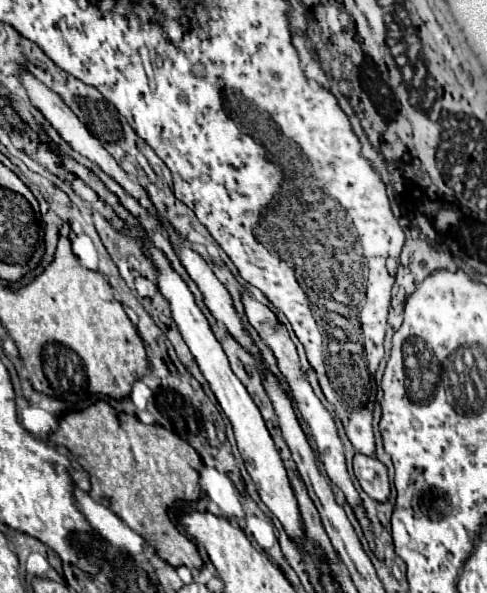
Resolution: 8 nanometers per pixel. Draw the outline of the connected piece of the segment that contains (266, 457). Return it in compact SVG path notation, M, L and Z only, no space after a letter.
M147 243L147 253L149 257L153 259L157 271L159 271L159 291L161 295L169 301L169 307L171 307L171 313L173 313L173 321L177 323L187 347L191 349L201 373L205 375L205 379L209 381L211 385L211 391L215 393L223 413L227 415L227 419L231 421L233 425L233 431L235 431L235 439L237 439L237 447L239 447L239 453L245 461L245 467L247 467L247 473L251 475L253 483L257 485L257 491L261 495L261 501L269 507L269 511L281 521L283 529L287 531L289 539L293 543L299 545L299 549L303 549L303 541L305 541L305 525L303 525L303 519L301 519L301 513L299 513L299 505L297 505L297 499L295 499L295 493L289 485L289 477L287 477L287 471L283 467L283 461L275 449L275 443L265 427L265 421L257 409L257 405L253 403L251 395L247 393L247 389L243 387L243 383L235 377L235 373L231 371L229 367L229 361L219 345L219 341L215 339L205 315L201 313L201 309L197 307L191 291L187 289L185 281L171 269L167 257L155 249L153 245Z

